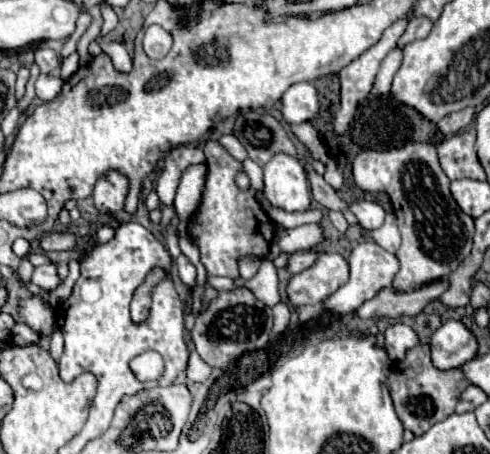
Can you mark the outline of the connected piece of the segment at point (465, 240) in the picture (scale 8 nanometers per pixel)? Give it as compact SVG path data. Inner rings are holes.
M407 142L401 148L393 150L363 150L353 160L353 178L355 184L365 192L387 192L397 216L399 232L401 232L401 246L397 250L397 258L401 262L401 270L397 272L393 286L401 292L415 290L431 280L447 278L469 254L473 248L473 218L467 216L455 202L455 198L449 192L447 176L443 168L439 166L437 150L431 142Z

